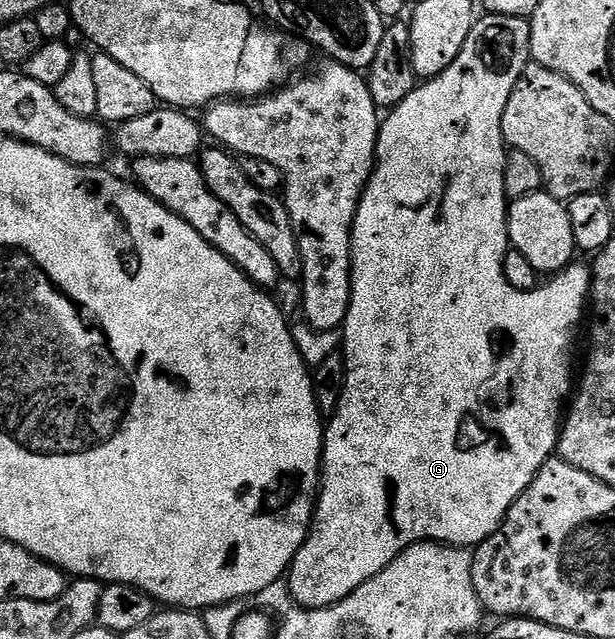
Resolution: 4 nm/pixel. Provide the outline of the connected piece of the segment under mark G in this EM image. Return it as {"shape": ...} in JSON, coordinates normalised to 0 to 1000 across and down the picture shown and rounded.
{"shape":[[[789,25],[784,30],[784,34],[782,30],[771,33],[766,56],[759,56],[759,63],[753,69],[746,88],[733,100],[733,106],[727,106],[714,119],[680,131],[668,144],[668,150],[662,150],[662,156],[655,156],[655,163],[641,166],[637,172],[624,180],[613,207],[613,255],[607,260],[607,272],[602,275],[600,286],[593,291],[590,307],[584,313],[584,326],[574,346],[574,374],[571,376],[571,413],[574,415],[574,423],[571,424],[571,476],[564,482],[564,495],[561,496],[558,512],[561,604],[554,610],[551,632],[545,638],[545,645],[533,656],[528,670],[528,700],[522,704],[522,757],[509,801],[509,820],[502,825],[502,837],[493,851],[493,858],[486,858],[476,884],[467,894],[470,925],[476,928],[476,939],[485,948],[498,955],[517,955],[527,948],[546,948],[566,930],[574,930],[577,920],[597,914],[597,908],[603,908],[603,901],[623,895],[623,889],[629,889],[629,883],[636,883],[636,876],[642,876],[642,870],[649,870],[676,848],[722,848],[727,854],[746,854],[751,858],[776,856],[780,848],[792,845],[811,828],[816,814],[824,808],[824,801],[837,789],[837,782],[844,782],[844,776],[860,762],[863,751],[870,751],[876,732],[883,732],[883,726],[889,718],[901,715],[906,703],[906,687],[912,682],[915,643],[920,640],[922,624],[927,621],[928,612],[935,604],[932,534],[938,529],[938,515],[945,510],[945,496],[950,491],[953,496],[954,491],[954,474],[959,471],[964,452],[964,424],[956,415],[945,416],[938,423],[938,437],[933,441],[925,435],[919,435],[920,432],[912,432],[904,437],[904,441],[907,440],[906,448],[881,446],[870,454],[839,454],[837,451],[831,451],[831,444],[824,444],[824,432],[818,432],[818,407],[821,405],[821,396],[831,387],[828,382],[828,316],[821,308],[821,296],[818,294],[818,269],[821,268],[824,230],[821,214],[815,205],[815,189],[818,188],[818,169],[824,169],[824,156],[831,150],[831,144],[837,138],[844,119],[854,111],[854,105],[863,95],[860,81],[860,36],[850,28],[803,28],[800,25]]]}

